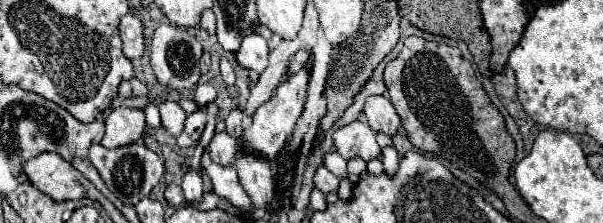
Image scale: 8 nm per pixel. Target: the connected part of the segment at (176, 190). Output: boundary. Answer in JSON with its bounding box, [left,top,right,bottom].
[165,183,185,207]

